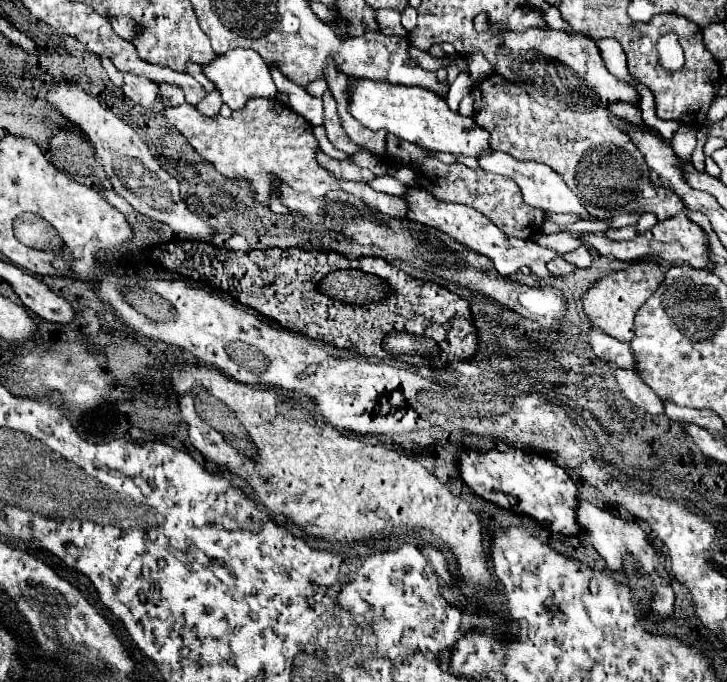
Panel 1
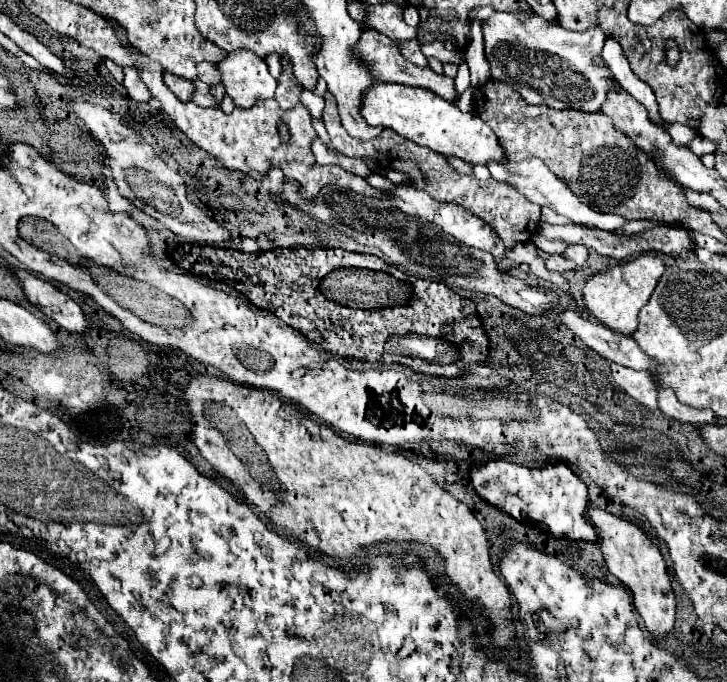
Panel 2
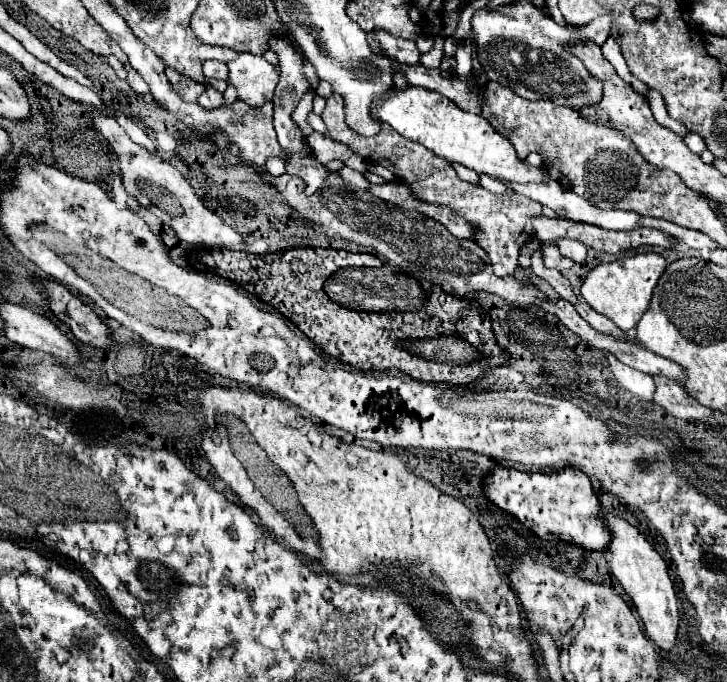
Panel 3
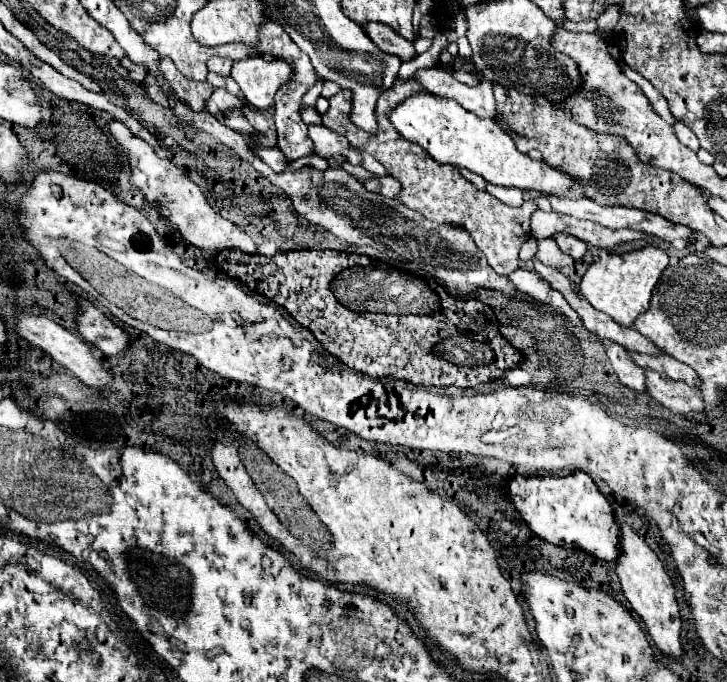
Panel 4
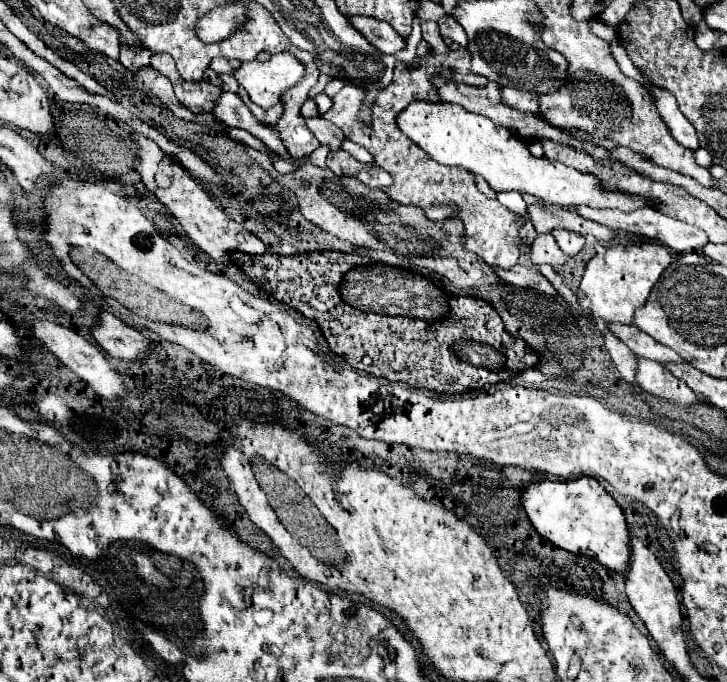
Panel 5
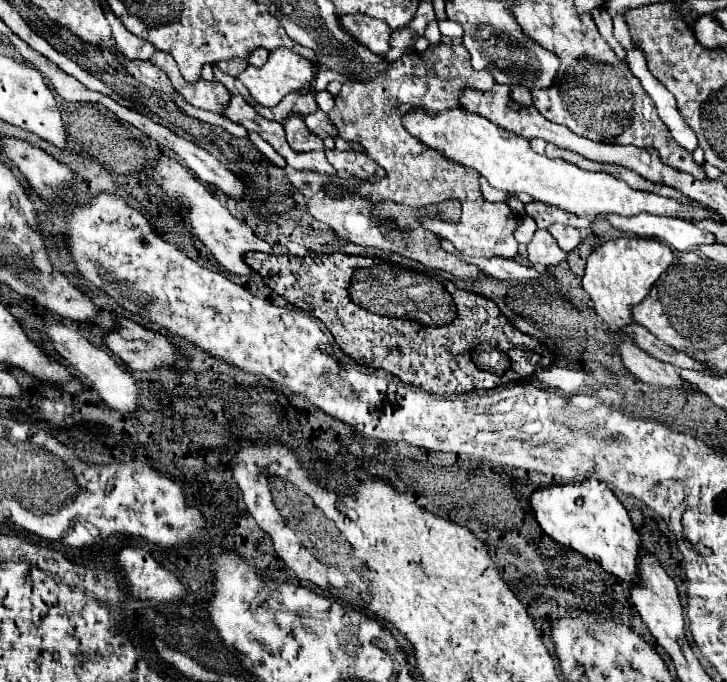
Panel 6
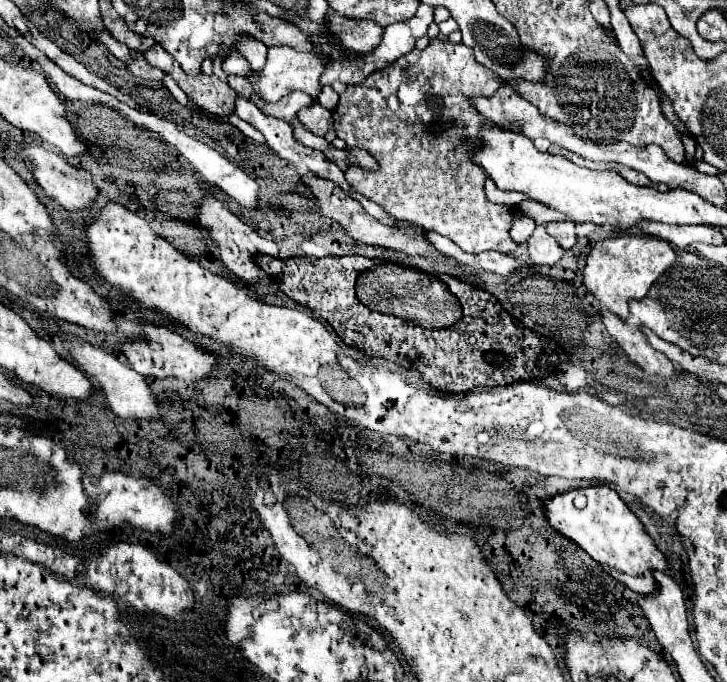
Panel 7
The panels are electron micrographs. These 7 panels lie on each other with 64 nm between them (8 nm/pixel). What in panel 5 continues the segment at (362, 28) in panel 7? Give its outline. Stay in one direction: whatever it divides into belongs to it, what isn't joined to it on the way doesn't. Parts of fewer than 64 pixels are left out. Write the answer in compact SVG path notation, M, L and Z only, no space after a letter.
M354 16L354 18L350 18L350 22L358 28L358 32L362 32L362 36L370 44L374 44L378 50L382 50L386 54L400 52L406 46L406 40L388 22L380 22L376 18L368 18L368 16Z

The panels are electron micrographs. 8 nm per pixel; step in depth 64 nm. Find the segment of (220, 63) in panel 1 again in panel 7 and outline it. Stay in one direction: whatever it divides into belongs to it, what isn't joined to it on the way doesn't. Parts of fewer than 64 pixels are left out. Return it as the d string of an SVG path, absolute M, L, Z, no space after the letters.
M270 46L268 48L268 60L266 60L264 68L258 72L250 70L246 74L246 78L252 84L256 96L260 96L266 102L276 102L294 90L306 92L312 98L316 98L318 92L322 90L318 80L326 68L326 62L328 62L328 56L324 56L320 52L296 52L290 46Z

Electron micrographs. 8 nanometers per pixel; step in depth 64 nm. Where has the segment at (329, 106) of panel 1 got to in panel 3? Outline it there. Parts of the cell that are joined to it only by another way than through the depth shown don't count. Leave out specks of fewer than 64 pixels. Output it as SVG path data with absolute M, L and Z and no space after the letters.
M332 94L326 100L322 120L324 120L324 124L328 128L328 136L332 140L344 142L352 152L358 152L358 156L388 168L396 178L404 180L418 198L422 198L426 202L446 204L454 212L464 216L468 222L476 224L478 226L476 242L484 248L484 252L492 260L494 274L496 276L512 276L514 274L514 270L518 266L516 262L518 262L520 248L524 246L524 242L528 238L532 238L532 222L530 220L534 216L538 216L542 210L542 206L538 202L532 202L516 192L514 194L494 194L486 188L480 188L478 184L470 184L470 182L460 180L458 174L454 172L452 164L448 164L448 160L440 160L440 158L432 156L432 152L428 152L420 144L412 144L412 142L404 140L402 136L392 136L392 128L388 128L388 124L382 124L382 130L378 132L378 136L372 136L372 138L358 136L356 132L352 132L344 124L342 98L336 94Z

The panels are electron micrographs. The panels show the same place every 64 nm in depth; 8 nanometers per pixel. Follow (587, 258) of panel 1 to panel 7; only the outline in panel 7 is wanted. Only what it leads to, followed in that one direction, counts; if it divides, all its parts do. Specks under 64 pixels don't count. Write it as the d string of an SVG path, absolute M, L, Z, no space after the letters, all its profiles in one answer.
M550 222L546 226L550 236L564 248L572 248L576 244L576 232L574 232L574 222Z

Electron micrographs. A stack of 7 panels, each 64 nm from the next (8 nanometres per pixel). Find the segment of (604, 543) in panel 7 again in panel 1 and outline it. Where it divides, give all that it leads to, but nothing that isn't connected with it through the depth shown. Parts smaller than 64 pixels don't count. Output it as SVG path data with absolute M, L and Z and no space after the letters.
M498 442L488 452L464 448L458 456L458 470L460 478L484 500L494 502L502 508L510 508L514 512L528 514L540 526L554 534L580 534L580 526L576 524L578 488L564 472L564 468L556 466L552 460L542 458L538 454L524 454L518 448L510 448Z

